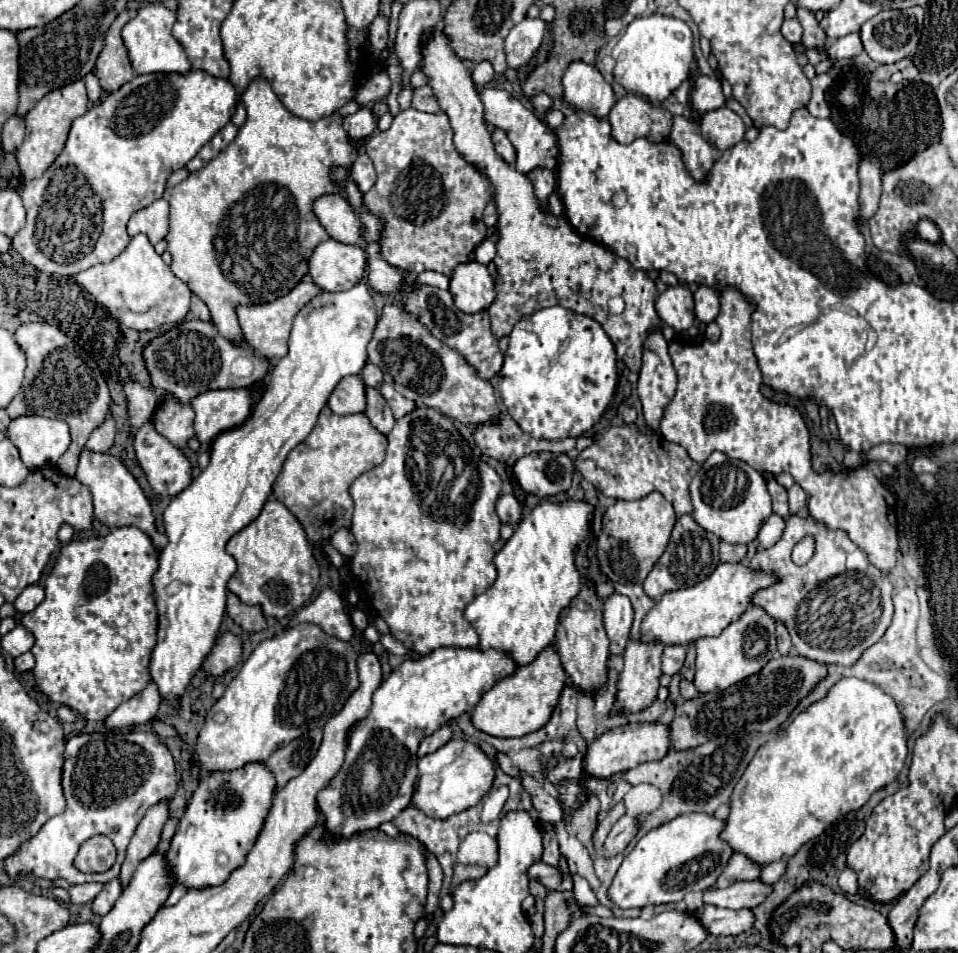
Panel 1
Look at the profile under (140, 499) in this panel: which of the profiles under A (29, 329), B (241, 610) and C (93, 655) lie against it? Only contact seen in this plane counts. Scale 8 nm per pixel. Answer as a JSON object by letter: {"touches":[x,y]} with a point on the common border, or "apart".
{"A":{"touches":[78,460]},"B":"apart","C":{"touches":[125,525]}}

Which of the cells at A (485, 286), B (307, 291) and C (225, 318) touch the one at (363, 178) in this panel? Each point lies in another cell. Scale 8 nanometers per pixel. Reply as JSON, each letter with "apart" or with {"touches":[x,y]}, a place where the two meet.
{"A":"apart","B":"apart","C":{"touches":[353,162]}}

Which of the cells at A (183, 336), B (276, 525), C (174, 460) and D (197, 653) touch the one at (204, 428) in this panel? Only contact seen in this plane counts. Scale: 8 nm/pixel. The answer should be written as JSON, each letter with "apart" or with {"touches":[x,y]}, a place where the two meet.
{"A":{"touches":[217,389]},"B":"apart","C":"apart","D":{"touches":[234,426]}}

